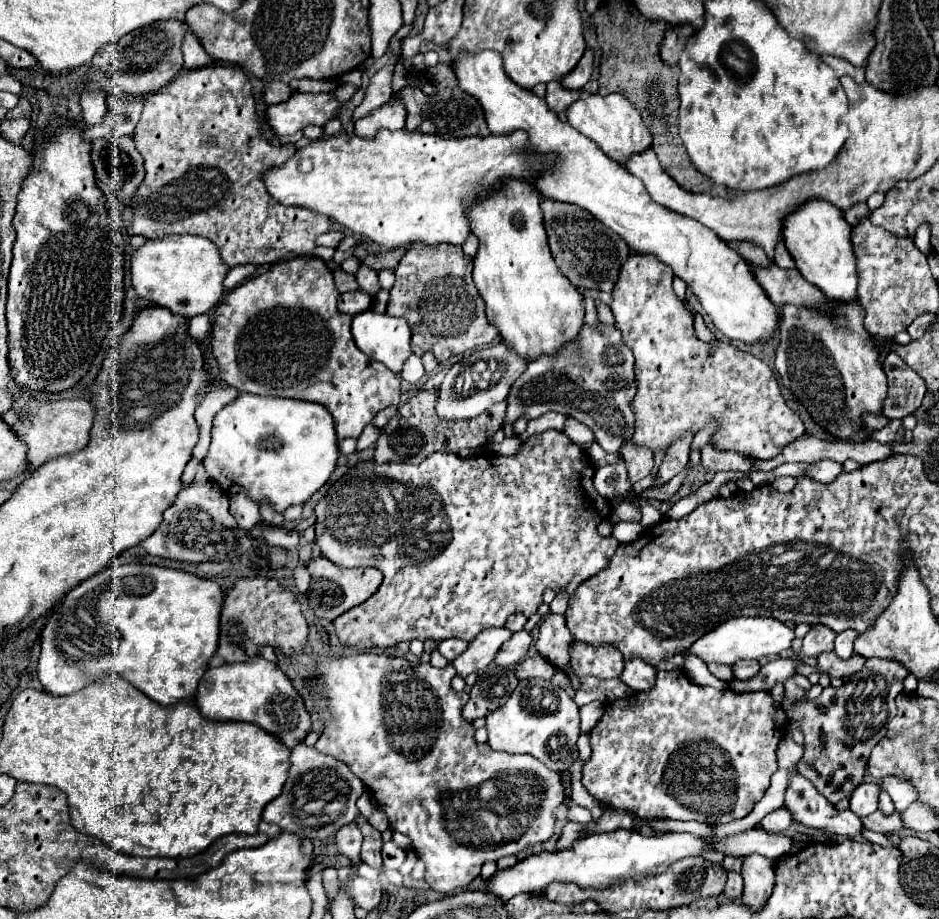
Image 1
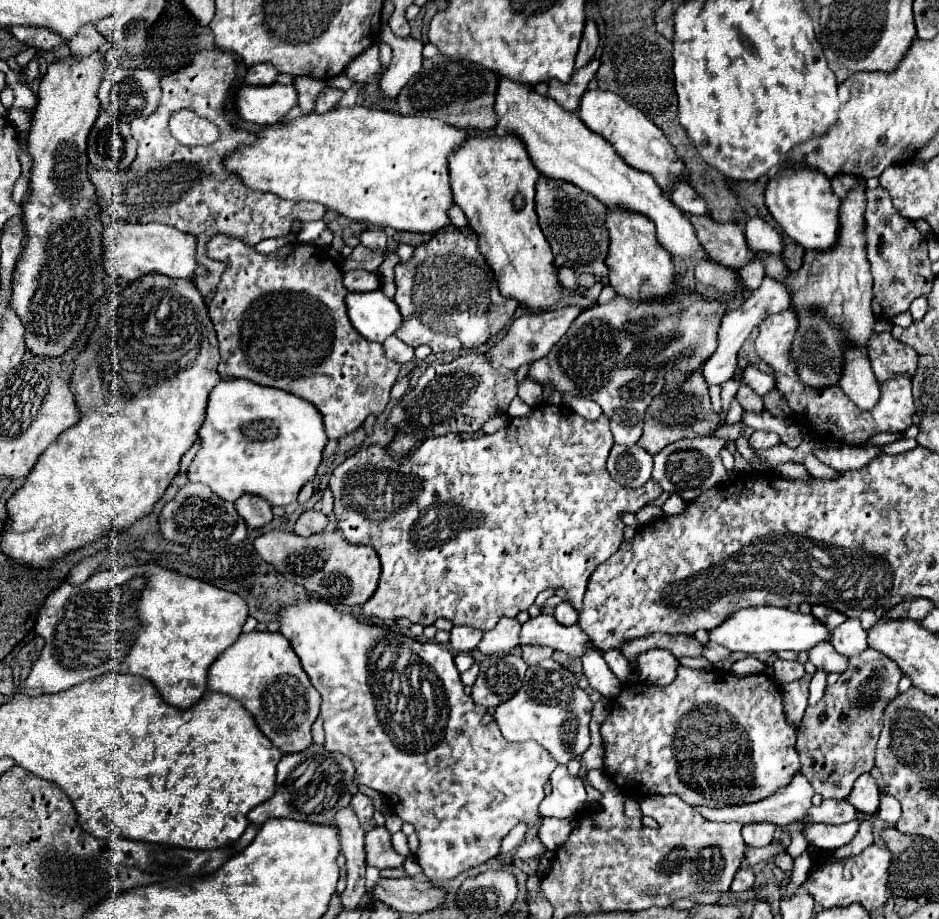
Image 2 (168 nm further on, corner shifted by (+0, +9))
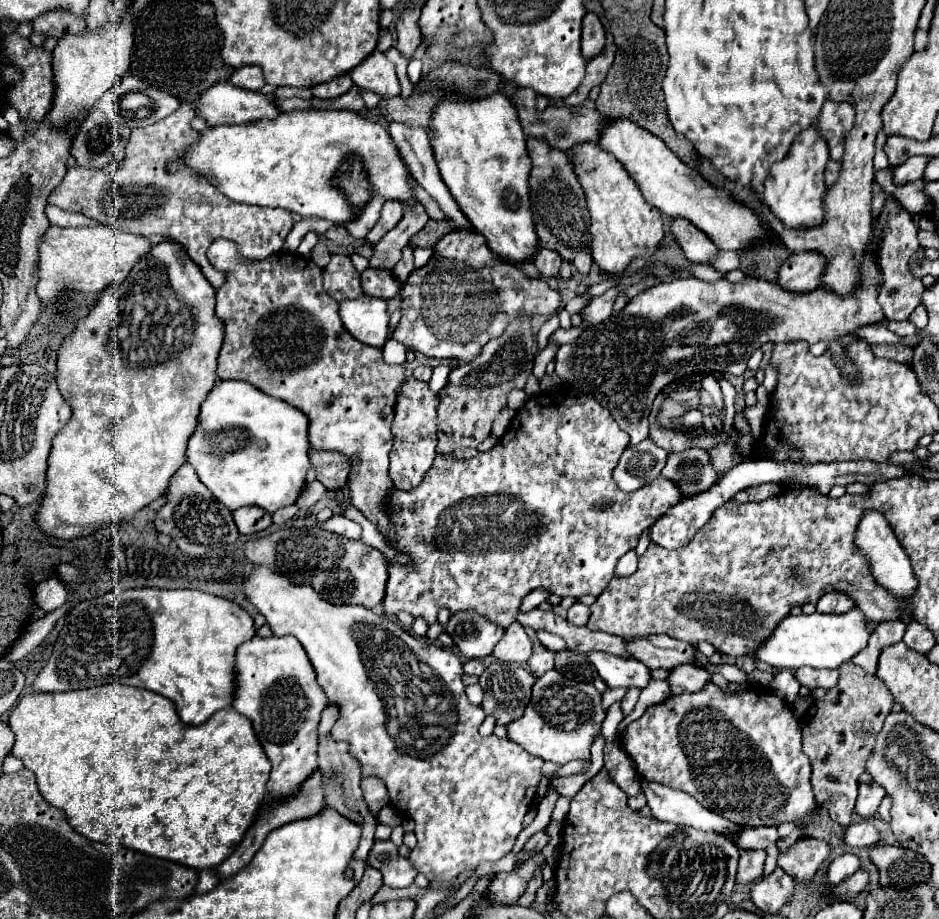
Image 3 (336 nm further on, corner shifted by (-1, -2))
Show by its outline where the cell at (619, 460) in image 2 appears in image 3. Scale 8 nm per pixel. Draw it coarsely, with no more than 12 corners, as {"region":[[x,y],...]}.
{"region":[[646,438],[624,450],[612,478],[622,492],[658,478],[668,454]]}

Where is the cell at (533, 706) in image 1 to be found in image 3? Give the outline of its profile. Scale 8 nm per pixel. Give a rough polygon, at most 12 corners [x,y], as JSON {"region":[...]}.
{"region":[[548,670],[508,740],[588,760],[606,716],[592,684]]}

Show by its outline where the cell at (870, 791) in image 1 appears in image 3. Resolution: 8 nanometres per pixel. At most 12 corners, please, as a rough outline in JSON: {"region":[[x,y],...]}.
{"region":[[860,784],[856,812],[870,820],[884,798],[874,784]]}

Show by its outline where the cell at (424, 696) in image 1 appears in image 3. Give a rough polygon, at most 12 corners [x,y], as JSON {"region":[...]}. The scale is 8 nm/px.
{"region":[[256,566],[362,778],[454,882],[512,850],[544,760],[480,736],[462,662]]}

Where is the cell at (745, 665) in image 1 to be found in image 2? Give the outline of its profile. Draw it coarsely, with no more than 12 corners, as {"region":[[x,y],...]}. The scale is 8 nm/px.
{"region":[[715,643],[703,647],[703,657],[711,663],[727,659],[729,651]]}

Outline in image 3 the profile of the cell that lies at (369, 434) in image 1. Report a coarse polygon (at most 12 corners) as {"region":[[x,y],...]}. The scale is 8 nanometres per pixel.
{"region":[[310,452],[318,480],[338,488],[348,480],[350,460],[342,452]]}

